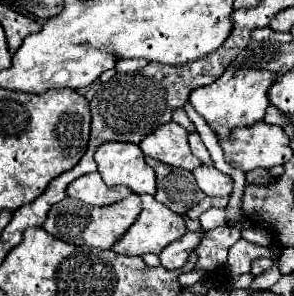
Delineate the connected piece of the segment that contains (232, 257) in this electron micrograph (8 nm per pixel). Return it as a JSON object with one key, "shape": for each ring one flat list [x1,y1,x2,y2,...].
{"shape":[[238,240,228,252,226,268,228,268,230,276,232,274,238,276,238,274,250,272,250,262,256,260,256,258,270,258,270,260,274,260,274,252,272,252,272,248,262,248,262,246,250,244,246,240]]}

